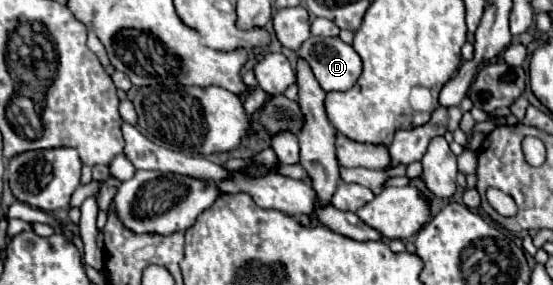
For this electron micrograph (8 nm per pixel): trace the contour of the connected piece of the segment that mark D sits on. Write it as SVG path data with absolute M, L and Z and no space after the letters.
M311 36L303 42L297 54L309 62L319 86L325 92L349 90L363 70L361 56L341 38Z

